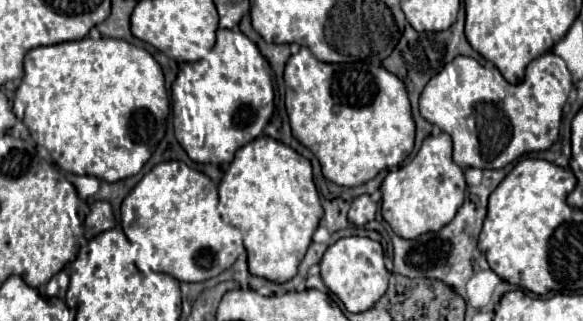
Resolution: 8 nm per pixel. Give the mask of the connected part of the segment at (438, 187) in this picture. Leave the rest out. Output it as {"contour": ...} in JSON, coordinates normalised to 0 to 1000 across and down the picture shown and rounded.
{"contour":[[[756,411],[726,436],[715,486],[691,517],[674,523],[654,573],[654,667],[678,729],[688,741],[715,741],[729,723],[750,723],[767,704],[798,617],[798,548],[774,492],[774,424]]]}

